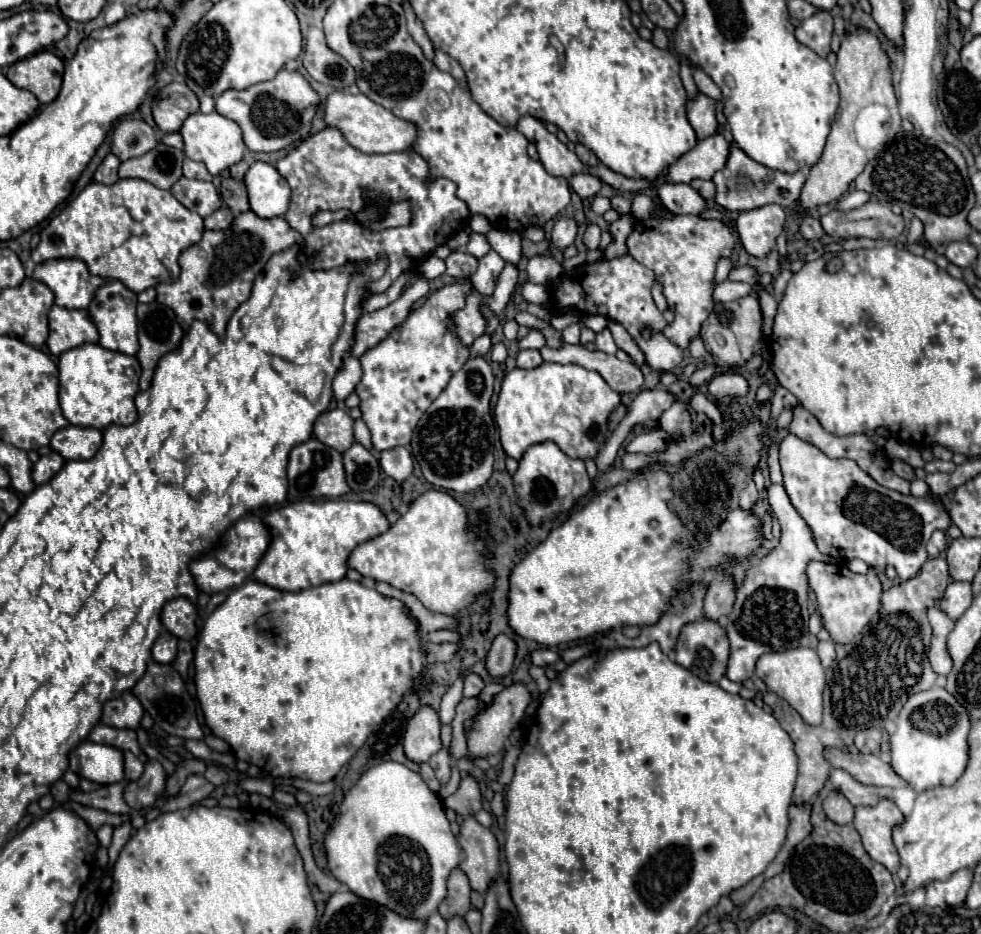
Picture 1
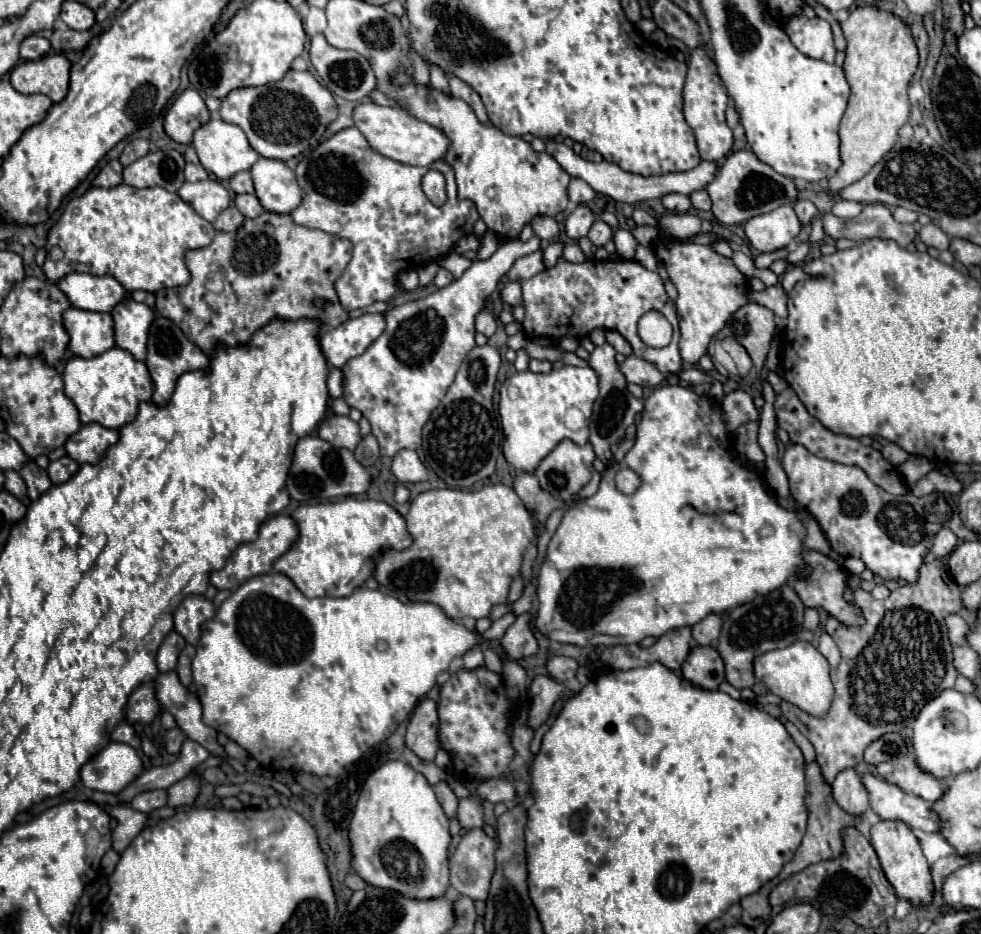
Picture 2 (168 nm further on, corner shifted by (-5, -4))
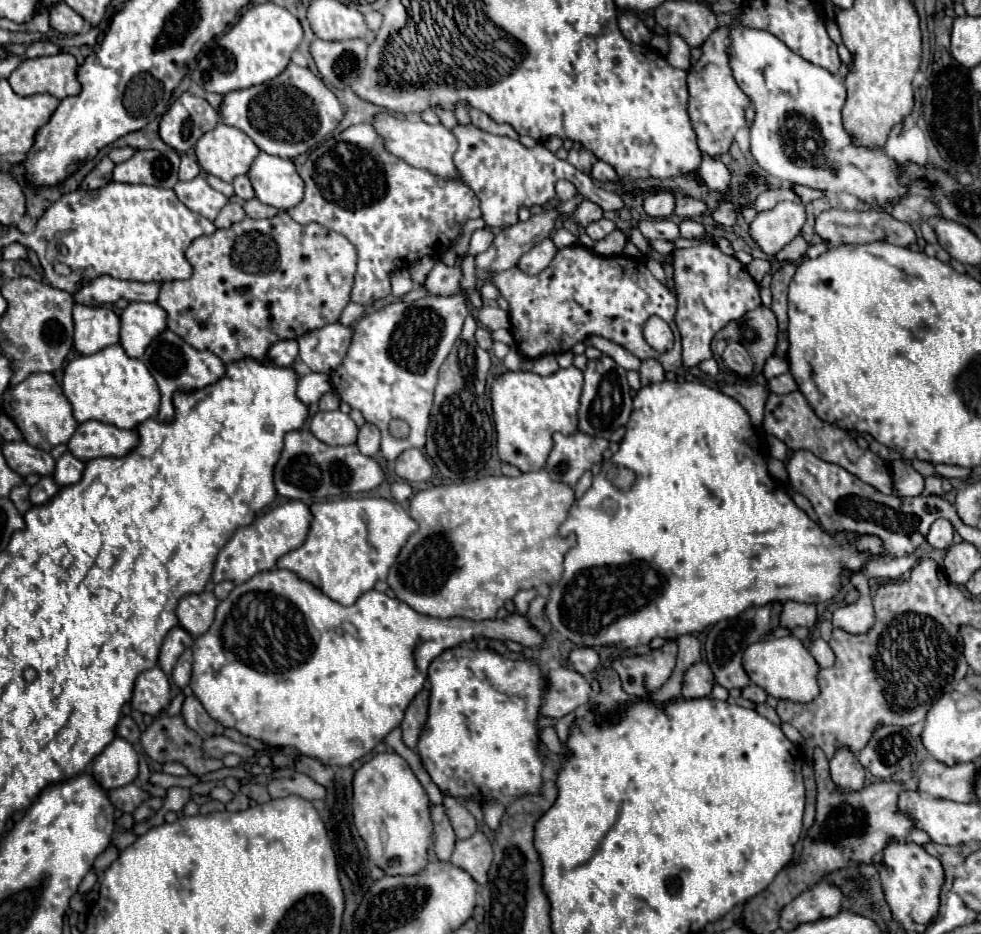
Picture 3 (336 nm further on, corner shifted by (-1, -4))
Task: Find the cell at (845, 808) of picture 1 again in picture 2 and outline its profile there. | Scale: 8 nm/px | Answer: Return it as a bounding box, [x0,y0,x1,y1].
[833,769,869,815]

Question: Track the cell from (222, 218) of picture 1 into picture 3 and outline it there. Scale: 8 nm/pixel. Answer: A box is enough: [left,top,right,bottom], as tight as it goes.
[215,201,245,229]

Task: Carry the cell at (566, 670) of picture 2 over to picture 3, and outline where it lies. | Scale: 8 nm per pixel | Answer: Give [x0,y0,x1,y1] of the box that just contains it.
[567,647,599,675]

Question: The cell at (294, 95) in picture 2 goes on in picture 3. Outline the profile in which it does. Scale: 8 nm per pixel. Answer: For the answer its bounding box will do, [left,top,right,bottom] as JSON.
[219,63,343,157]

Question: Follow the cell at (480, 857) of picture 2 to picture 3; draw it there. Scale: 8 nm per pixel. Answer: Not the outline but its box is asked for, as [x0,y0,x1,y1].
[451,831,493,885]

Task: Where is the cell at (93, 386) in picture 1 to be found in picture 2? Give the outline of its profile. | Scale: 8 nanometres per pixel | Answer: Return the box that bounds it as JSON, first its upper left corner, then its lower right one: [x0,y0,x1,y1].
[63,347,153,429]

